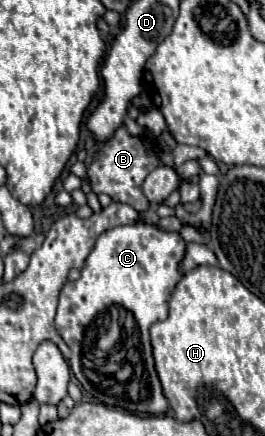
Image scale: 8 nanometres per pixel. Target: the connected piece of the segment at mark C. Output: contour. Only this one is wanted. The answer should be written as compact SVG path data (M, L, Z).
M136 221L132 225L120 225L102 233L96 247L88 255L80 279L70 281L60 291L60 303L56 311L56 331L72 349L70 369L80 381L80 385L96 399L106 405L120 407L136 415L158 415L168 411L168 401L162 393L158 373L154 369L152 345L150 345L150 325L164 321L168 317L168 301L182 279L180 263L186 255L186 241L180 233L168 233L156 225Z

